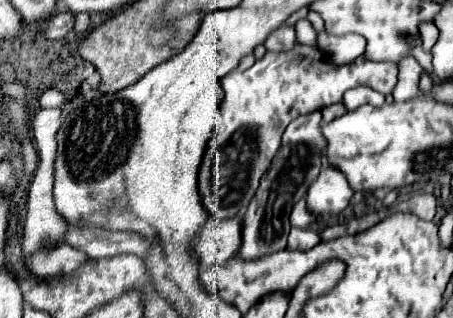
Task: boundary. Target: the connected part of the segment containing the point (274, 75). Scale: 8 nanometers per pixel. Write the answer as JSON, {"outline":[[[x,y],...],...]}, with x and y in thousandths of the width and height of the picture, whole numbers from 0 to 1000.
{"outline":[[[653,138],[640,164],[587,164],[543,226],[508,226],[490,245],[490,327],[481,390],[446,491],[437,535],[437,604],[468,686],[499,692],[530,679],[561,623],[578,547],[592,535],[618,465],[631,396],[680,352],[751,321],[759,289],[786,270],[817,270],[839,296],[861,296],[879,258],[879,208],[826,195],[808,176],[746,208],[720,189],[702,151]]]}

